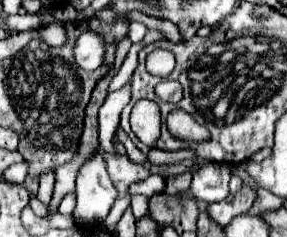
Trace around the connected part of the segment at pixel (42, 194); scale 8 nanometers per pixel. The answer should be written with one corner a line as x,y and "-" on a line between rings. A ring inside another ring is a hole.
48,172
40,178
40,188
38,188
38,194
36,198
42,202
42,204
48,204
50,198
52,198
52,190
54,190
54,172

